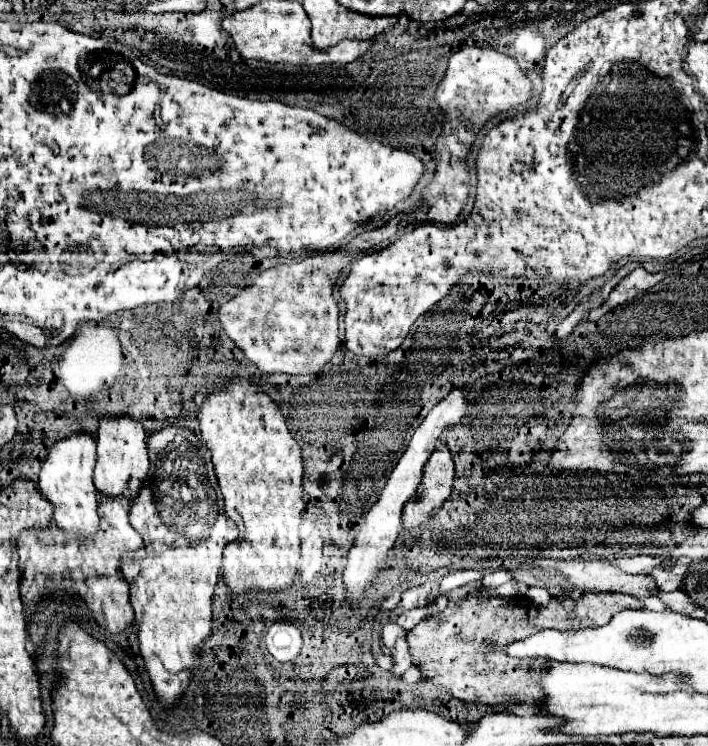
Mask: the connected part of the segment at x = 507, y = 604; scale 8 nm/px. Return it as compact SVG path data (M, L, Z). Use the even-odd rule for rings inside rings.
M467 584L449 594L445 612L421 620L409 632L407 642L413 664L421 670L425 680L443 686L451 696L463 702L477 702L485 706L539 702L543 700L543 688L539 688L539 668L545 668L551 660L509 658L503 654L503 648L509 642L521 640L539 630L563 626L565 620L609 620L623 608L639 610L645 606L637 596L629 594L611 594L609 598L601 598L601 594L585 594L575 600L573 610L565 610L563 602L557 598L551 598L547 606L539 606L527 598L523 602L519 596L489 596L487 588ZM485 644L491 644L491 648Z

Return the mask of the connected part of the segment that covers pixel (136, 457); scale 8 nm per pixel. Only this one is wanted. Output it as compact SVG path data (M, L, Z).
M103 418L97 432L97 464L95 464L95 488L103 498L123 496L135 500L139 496L143 480L149 472L149 456L145 444L145 430L133 418Z

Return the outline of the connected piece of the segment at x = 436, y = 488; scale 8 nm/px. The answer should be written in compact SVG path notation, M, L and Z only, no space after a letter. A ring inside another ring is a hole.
M447 446L437 448L423 472L423 482L417 488L417 494L407 502L403 512L403 526L405 530L417 528L427 522L435 510L443 506L443 502L451 496L453 488L453 458Z

